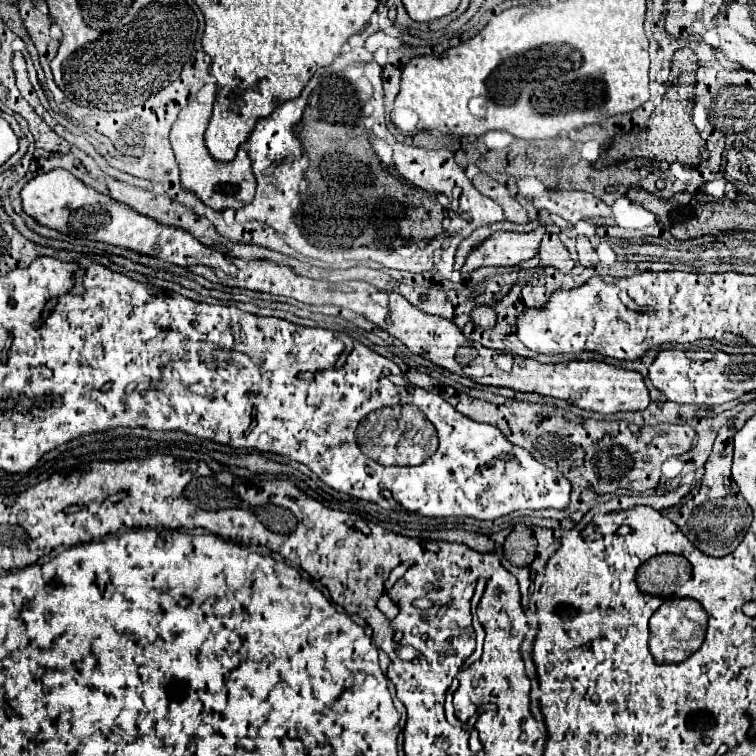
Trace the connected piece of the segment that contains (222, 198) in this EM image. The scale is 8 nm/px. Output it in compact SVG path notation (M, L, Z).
M207 83L197 93L197 99L179 113L175 125L171 127L169 141L171 141L171 147L173 147L175 157L177 157L177 165L181 171L179 179L181 179L183 189L195 193L205 205L209 205L215 211L223 211L223 209L235 209L237 211L237 209L251 203L257 183L255 183L255 177L251 171L251 159L243 149L239 149L237 157L231 163L219 163L219 161L211 159L211 155L205 147L203 133L205 133L205 127L207 127L207 121L211 115L215 91L217 91L217 87L213 83Z

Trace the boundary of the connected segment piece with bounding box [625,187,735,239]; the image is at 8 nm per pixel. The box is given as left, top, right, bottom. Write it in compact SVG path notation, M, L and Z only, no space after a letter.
M631 187L627 193L627 199L633 203L643 205L647 211L657 215L657 221L675 237L703 237L703 235L715 235L723 231L735 231L735 201L727 201L725 197L711 197L705 193L677 193L671 199L659 199L639 187Z

